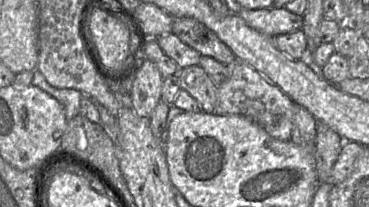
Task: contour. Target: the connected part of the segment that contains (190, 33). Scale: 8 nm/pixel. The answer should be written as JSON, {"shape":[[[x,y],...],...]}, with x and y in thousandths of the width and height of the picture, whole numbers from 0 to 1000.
{"shape":[[[469,82],[466,159],[496,208],[602,309],[640,295],[631,251],[550,111],[518,82]]]}

